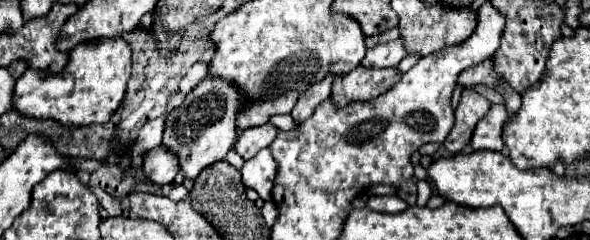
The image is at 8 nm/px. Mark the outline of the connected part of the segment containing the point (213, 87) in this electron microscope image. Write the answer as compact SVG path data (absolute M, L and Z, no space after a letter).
M206 77L186 95L184 103L168 115L162 143L178 153L184 177L196 179L202 169L226 157L238 139L238 105L242 105L242 97L238 97L238 89L234 89L230 81L222 81L222 77Z

